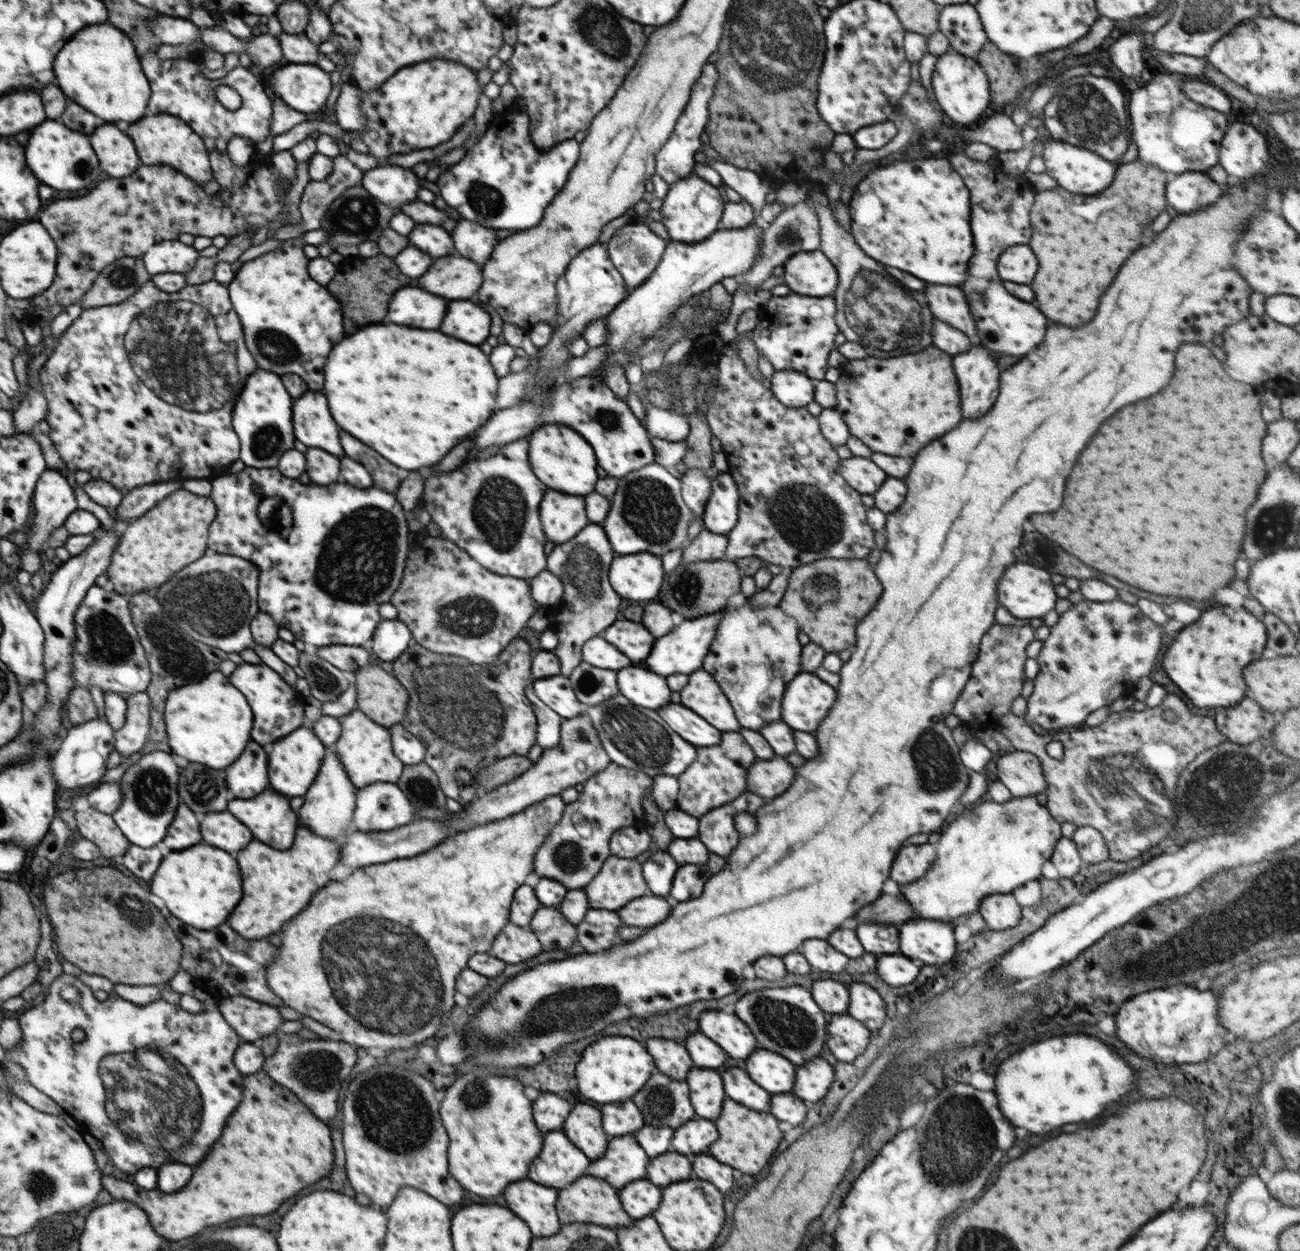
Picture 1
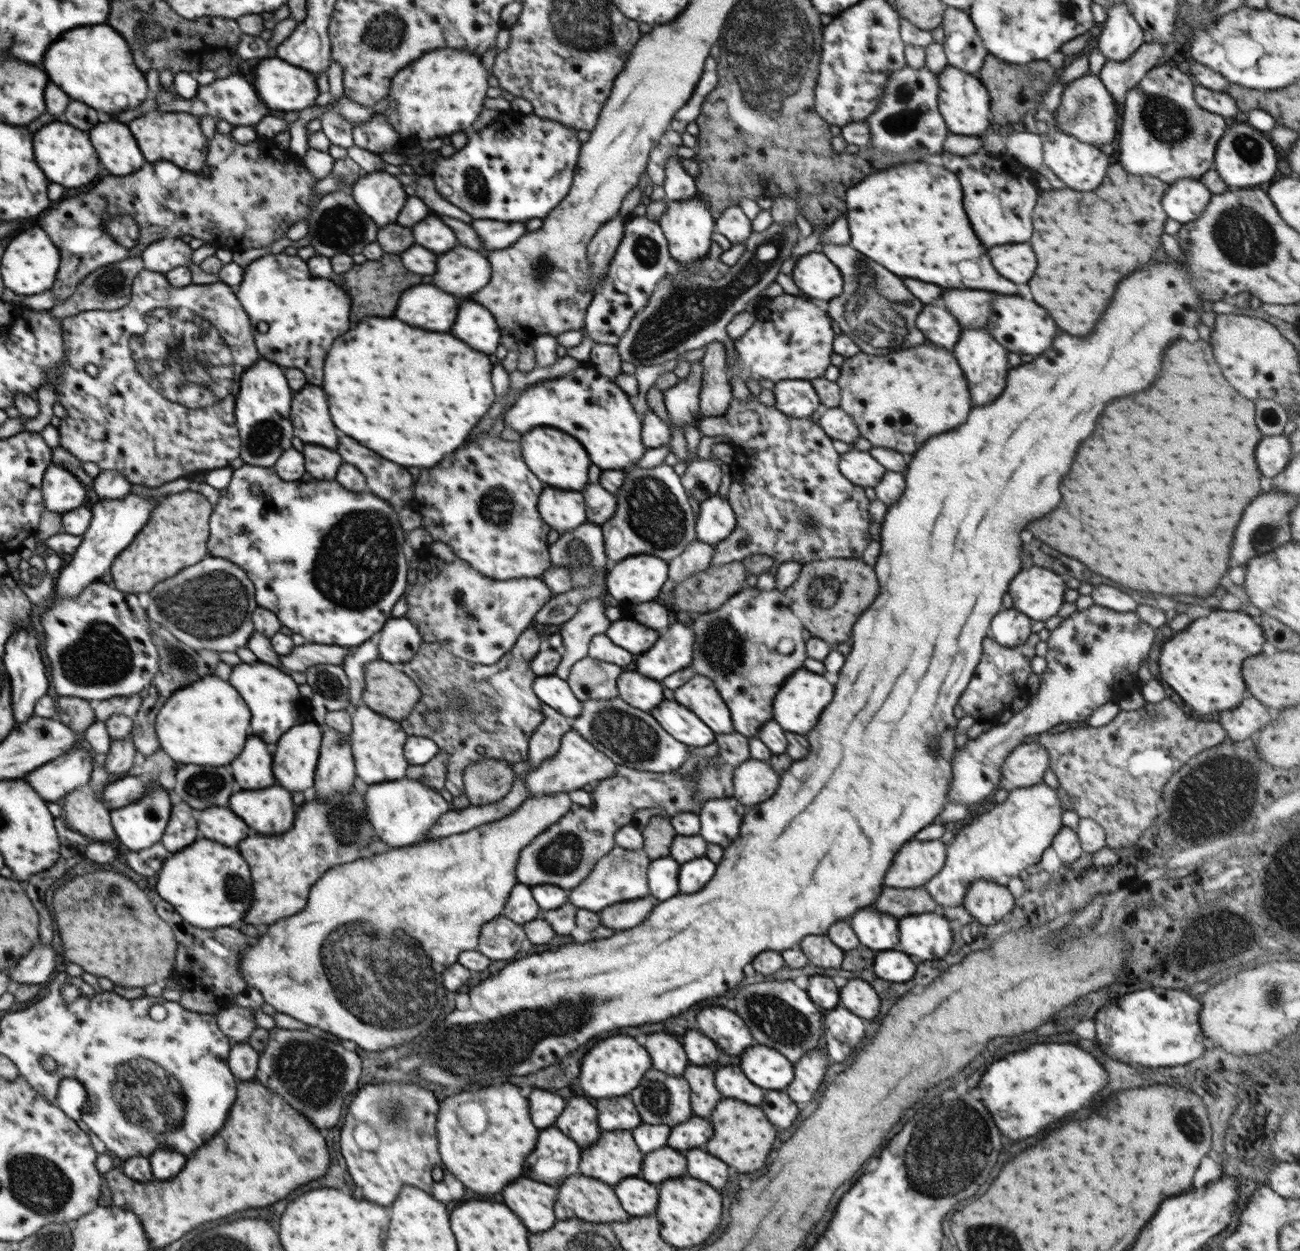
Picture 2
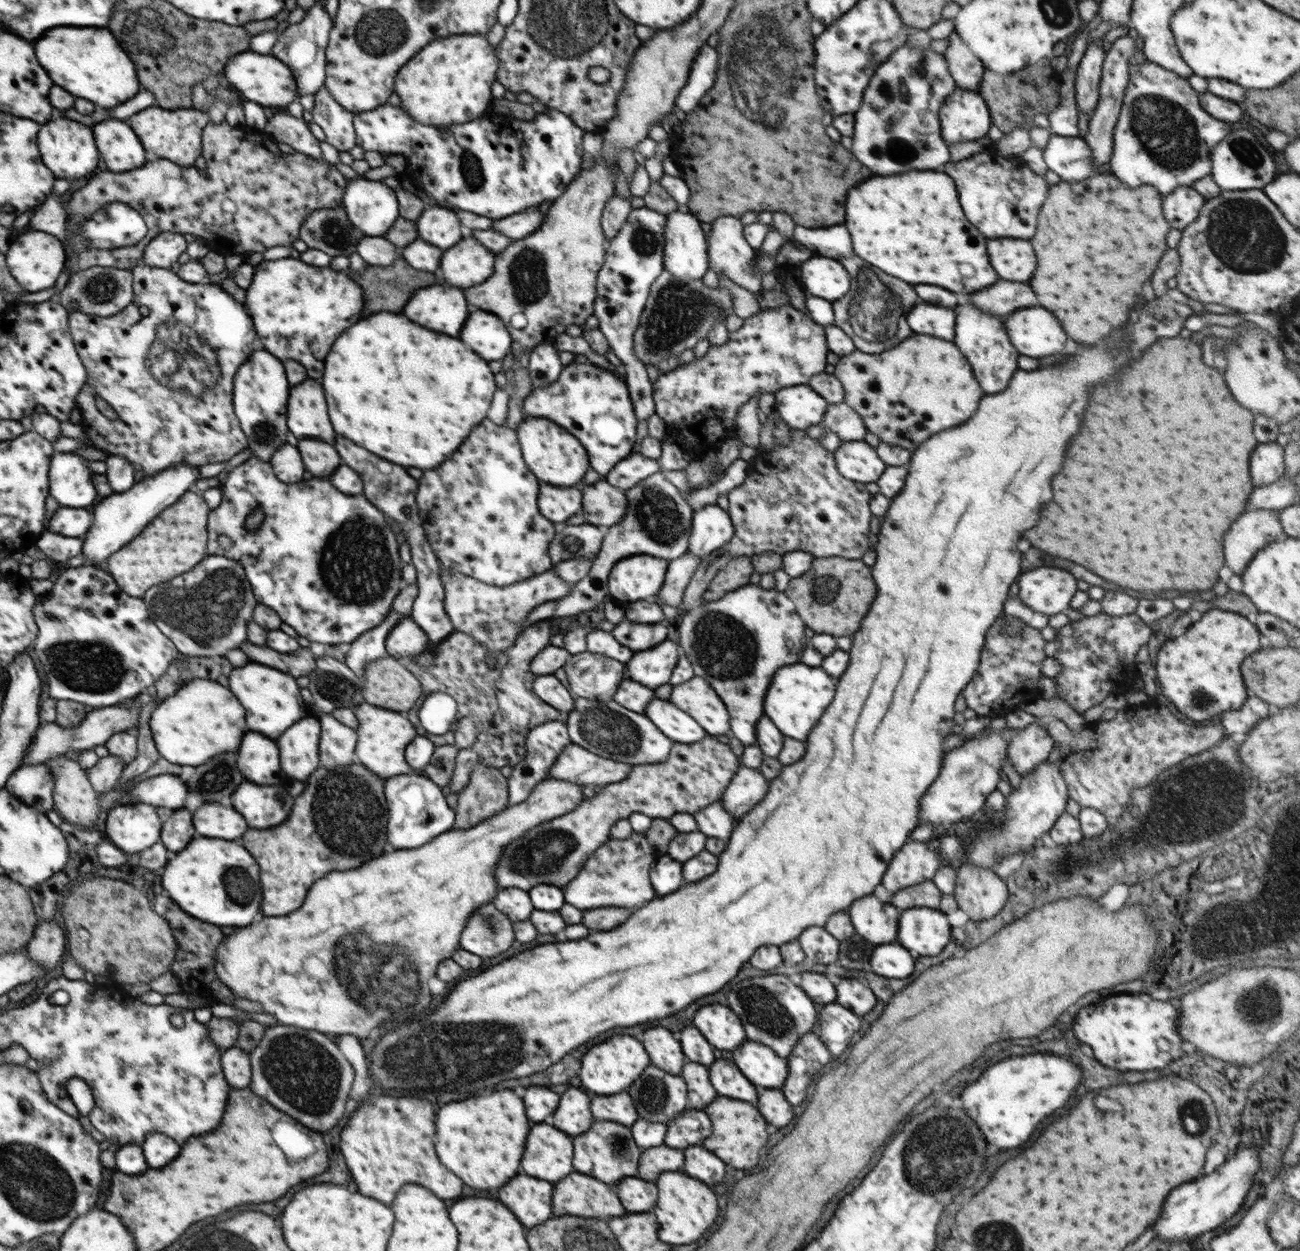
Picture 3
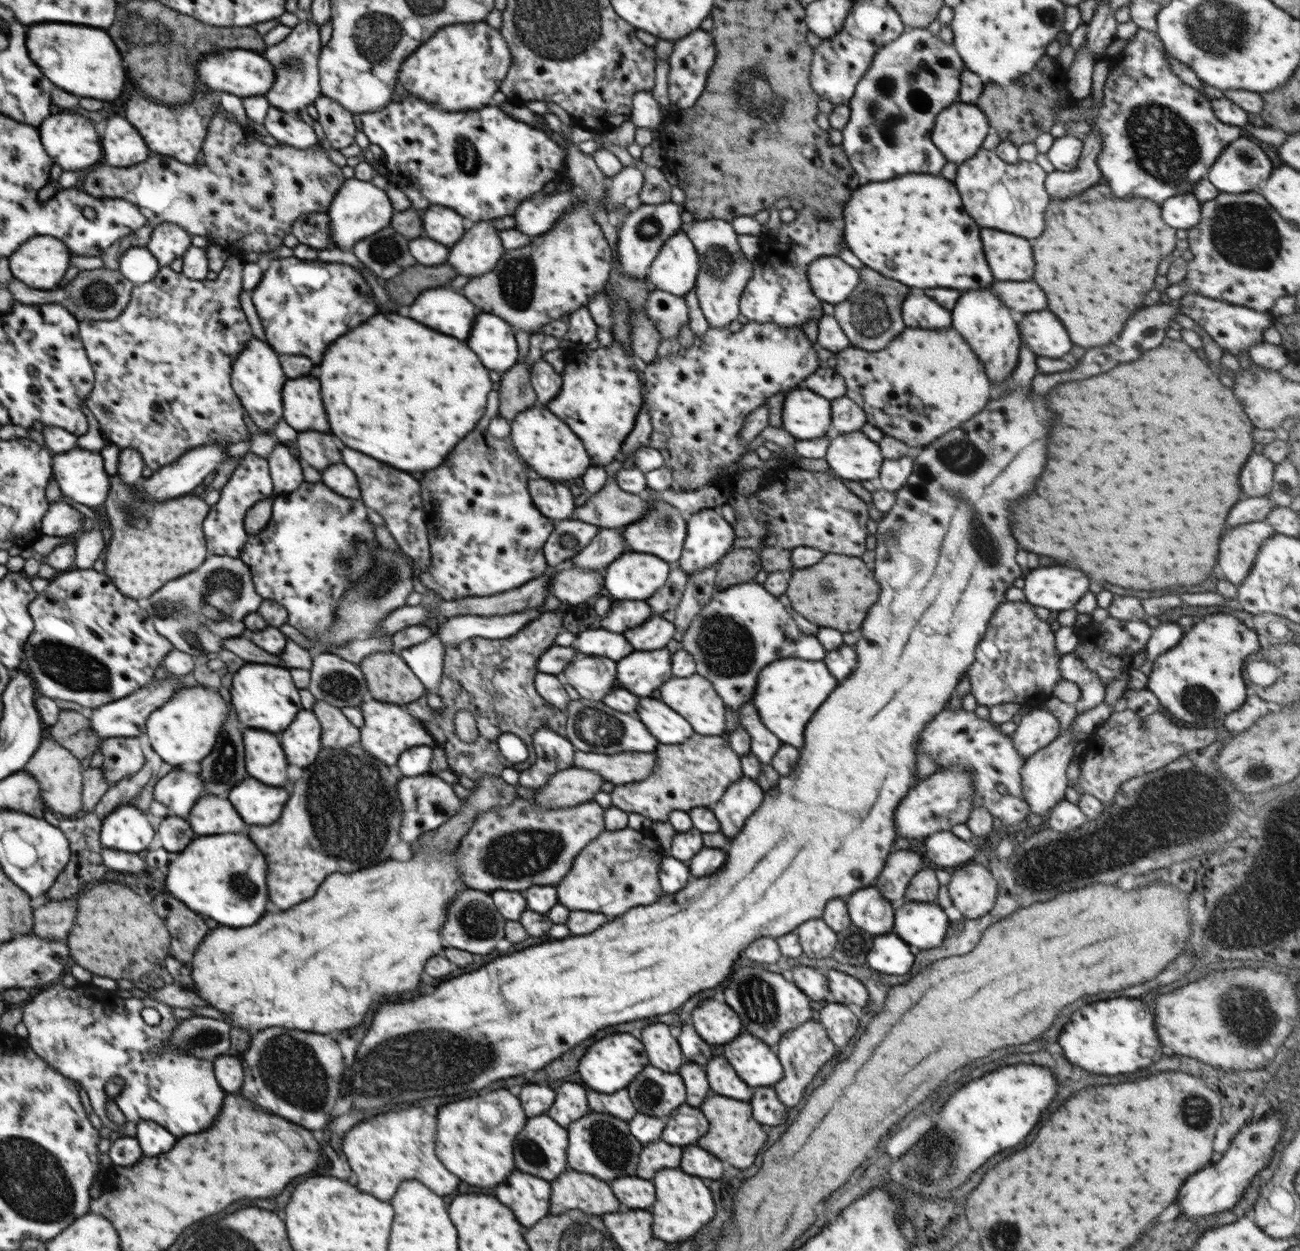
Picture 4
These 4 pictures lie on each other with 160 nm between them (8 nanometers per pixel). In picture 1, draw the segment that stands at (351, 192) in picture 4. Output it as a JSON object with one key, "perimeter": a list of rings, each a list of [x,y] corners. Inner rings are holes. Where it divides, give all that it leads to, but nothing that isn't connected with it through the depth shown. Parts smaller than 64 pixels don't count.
{"perimeter":[[[382,165],[364,172],[362,186],[364,186],[364,190],[368,194],[388,205],[394,212],[398,212],[399,206],[417,199],[418,190],[422,188],[420,179],[412,168],[404,168],[398,165]]]}

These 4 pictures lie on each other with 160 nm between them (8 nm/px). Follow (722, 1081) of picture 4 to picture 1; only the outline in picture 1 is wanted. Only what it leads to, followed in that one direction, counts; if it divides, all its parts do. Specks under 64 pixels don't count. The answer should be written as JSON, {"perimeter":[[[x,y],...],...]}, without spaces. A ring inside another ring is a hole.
{"perimeter":[[[732,1068],[722,1074],[722,1080],[724,1080],[726,1094],[734,1102],[750,1106],[752,1110],[768,1110],[770,1094],[766,1090],[762,1090],[758,1084],[754,1084],[744,1070]]]}

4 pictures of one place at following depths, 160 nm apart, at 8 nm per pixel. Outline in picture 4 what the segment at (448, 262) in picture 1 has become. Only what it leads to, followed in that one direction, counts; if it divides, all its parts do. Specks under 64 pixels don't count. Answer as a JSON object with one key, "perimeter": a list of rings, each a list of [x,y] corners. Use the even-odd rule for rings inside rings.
{"perimeter":[[[480,220],[450,248],[447,260],[458,274],[474,278],[492,271],[505,251],[500,230],[493,222]]]}

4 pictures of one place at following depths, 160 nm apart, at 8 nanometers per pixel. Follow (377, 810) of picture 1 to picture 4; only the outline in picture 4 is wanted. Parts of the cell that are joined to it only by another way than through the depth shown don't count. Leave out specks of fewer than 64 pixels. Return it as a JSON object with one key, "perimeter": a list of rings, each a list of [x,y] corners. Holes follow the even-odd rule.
{"perimeter":[[[426,774],[417,777],[400,778],[397,784],[398,796],[402,803],[403,818],[399,828],[401,840],[412,844],[425,833],[438,830],[451,816],[461,811],[462,799],[454,793],[452,784],[443,781],[436,774]]]}

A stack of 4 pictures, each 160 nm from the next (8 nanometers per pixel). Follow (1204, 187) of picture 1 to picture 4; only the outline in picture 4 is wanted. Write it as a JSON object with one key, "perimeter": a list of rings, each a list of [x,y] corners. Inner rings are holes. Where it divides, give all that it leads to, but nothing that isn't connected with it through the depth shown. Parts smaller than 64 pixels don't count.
{"perimeter":[[[1192,194],[1168,198],[1160,208],[1162,220],[1176,230],[1188,230],[1201,219],[1201,202]]]}

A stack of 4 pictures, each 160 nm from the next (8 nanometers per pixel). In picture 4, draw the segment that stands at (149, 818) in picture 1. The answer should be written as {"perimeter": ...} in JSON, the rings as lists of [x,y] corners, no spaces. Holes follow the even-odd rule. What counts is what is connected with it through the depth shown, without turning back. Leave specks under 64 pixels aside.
{"perimeter":[[[124,805],[102,821],[100,840],[103,847],[141,854],[154,840],[154,830],[143,810]]]}

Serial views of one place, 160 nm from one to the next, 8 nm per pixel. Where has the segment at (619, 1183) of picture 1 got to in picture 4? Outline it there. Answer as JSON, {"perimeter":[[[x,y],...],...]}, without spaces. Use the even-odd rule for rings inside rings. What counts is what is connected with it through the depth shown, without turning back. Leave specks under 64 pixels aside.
{"perimeter":[[[590,1112],[579,1118],[568,1128],[568,1164],[578,1170],[592,1174],[600,1180],[614,1180],[620,1176],[636,1176],[636,1164],[642,1150],[642,1144],[630,1134],[628,1122],[614,1118],[610,1114]]]}

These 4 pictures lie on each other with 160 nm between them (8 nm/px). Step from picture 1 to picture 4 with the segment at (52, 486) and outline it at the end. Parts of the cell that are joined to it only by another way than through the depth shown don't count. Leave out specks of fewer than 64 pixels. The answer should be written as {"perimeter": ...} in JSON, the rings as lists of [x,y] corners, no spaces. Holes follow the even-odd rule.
{"perimeter":[[[73,448],[54,456],[54,478],[63,496],[96,509],[110,492],[109,474],[98,451]]]}

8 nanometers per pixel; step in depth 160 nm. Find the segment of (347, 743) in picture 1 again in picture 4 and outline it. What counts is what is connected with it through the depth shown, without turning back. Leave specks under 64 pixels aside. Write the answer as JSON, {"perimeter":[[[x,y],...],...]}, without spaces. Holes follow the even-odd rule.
{"perimeter":[[[370,699],[362,703],[360,710],[363,714],[364,724],[360,729],[361,737],[359,745],[380,762],[395,768],[400,755],[413,746],[437,746],[432,735],[422,726],[414,716],[410,715],[406,706],[398,703],[382,702],[378,699]]]}

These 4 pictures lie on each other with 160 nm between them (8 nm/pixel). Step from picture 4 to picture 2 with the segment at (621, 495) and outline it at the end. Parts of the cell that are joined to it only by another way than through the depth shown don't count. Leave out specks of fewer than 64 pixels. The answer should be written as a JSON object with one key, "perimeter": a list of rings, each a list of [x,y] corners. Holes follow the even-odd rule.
{"perimeter":[[[586,486],[586,490],[582,492],[584,500],[586,500],[586,514],[588,514],[587,522],[596,525],[602,525],[608,522],[609,518],[616,512],[617,500],[615,494],[610,494],[601,486]]]}

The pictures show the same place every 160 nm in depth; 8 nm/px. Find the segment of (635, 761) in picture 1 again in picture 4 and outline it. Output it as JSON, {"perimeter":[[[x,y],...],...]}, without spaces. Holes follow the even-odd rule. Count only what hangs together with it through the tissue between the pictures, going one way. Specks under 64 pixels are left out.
{"perimeter":[[[580,697],[571,700],[564,709],[567,713],[566,737],[576,751],[594,754],[616,754],[624,752],[655,752],[660,742],[643,725],[639,716],[610,708],[604,701],[588,700]]]}

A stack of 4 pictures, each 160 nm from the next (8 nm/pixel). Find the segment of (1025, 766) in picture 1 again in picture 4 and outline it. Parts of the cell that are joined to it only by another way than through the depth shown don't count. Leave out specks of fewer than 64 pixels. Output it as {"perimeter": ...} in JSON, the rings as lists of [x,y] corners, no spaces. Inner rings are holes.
{"perimeter":[[[1035,704],[1028,714],[1022,716],[1011,737],[1018,754],[1028,759],[1046,748],[1059,732],[1059,720],[1042,704]]]}

